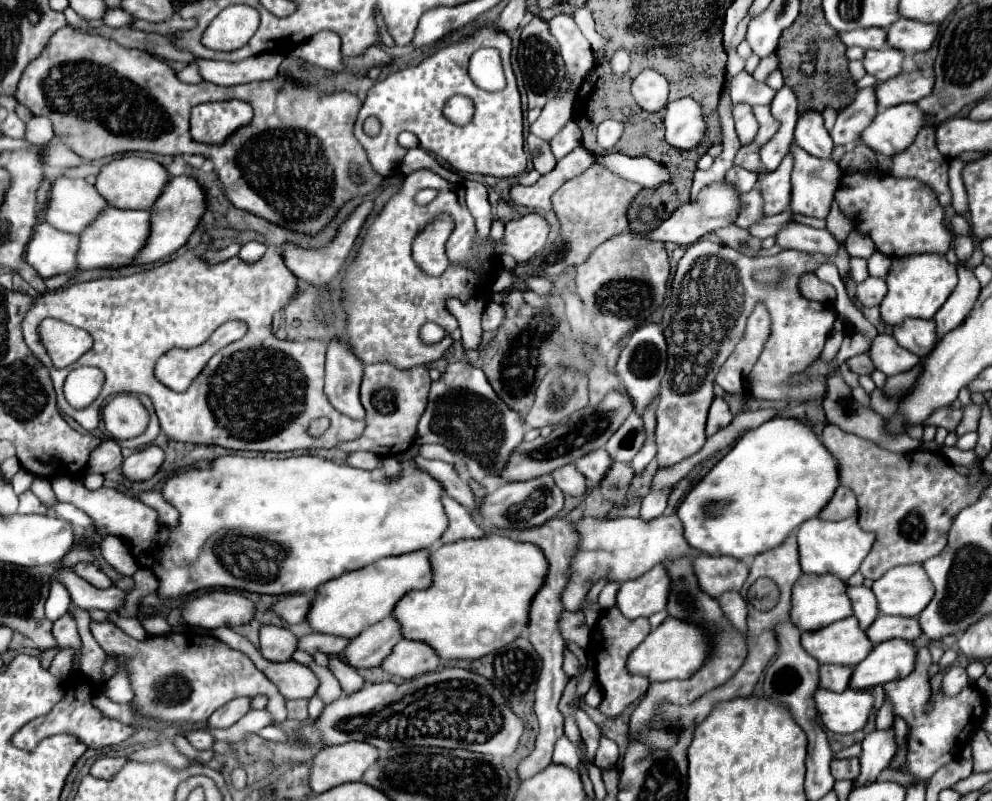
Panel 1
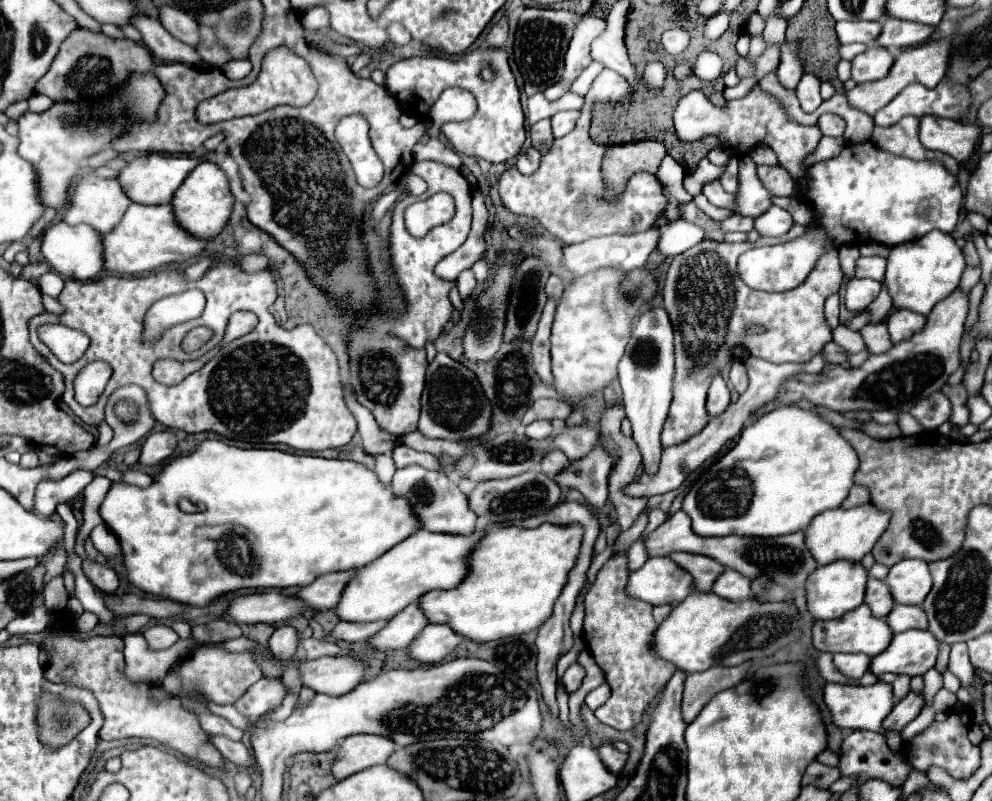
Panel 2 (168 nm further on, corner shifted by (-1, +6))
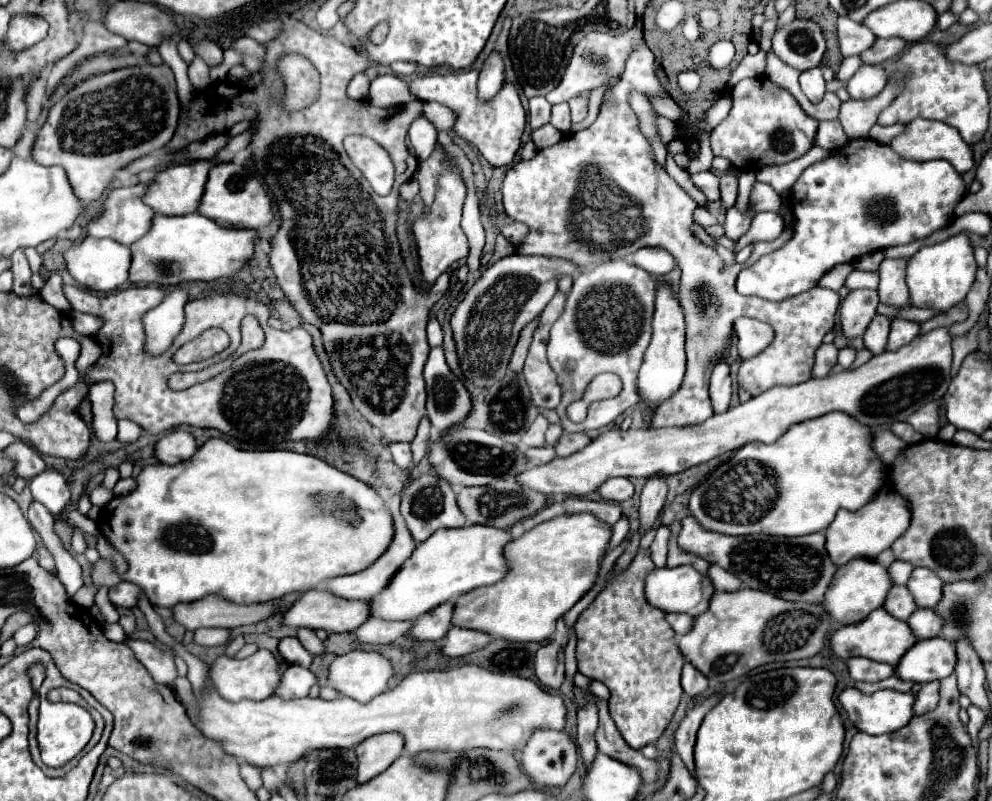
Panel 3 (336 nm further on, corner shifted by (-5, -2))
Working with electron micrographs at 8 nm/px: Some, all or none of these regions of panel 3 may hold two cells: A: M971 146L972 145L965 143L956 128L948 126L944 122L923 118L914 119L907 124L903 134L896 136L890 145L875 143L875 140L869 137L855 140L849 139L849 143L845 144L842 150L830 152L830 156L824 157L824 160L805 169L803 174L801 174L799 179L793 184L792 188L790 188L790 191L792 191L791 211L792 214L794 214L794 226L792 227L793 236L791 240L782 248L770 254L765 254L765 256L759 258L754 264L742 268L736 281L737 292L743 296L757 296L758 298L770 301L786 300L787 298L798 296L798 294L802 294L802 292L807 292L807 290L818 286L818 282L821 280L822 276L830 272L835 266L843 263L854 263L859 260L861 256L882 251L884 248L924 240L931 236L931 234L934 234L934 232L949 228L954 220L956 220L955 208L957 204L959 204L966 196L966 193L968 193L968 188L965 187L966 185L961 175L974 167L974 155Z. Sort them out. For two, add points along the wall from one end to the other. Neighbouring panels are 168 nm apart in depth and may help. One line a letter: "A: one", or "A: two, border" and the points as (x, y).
A: two, border (889, 146), (909, 159), (927, 160), (942, 158), (961, 174)

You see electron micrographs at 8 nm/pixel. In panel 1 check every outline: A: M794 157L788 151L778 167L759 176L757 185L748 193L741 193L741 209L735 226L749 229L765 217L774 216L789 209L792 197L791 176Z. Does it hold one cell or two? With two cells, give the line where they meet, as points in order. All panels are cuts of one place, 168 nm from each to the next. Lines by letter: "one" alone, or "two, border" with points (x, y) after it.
A: two, border (757, 186), (761, 194), (763, 212), (766, 216)

